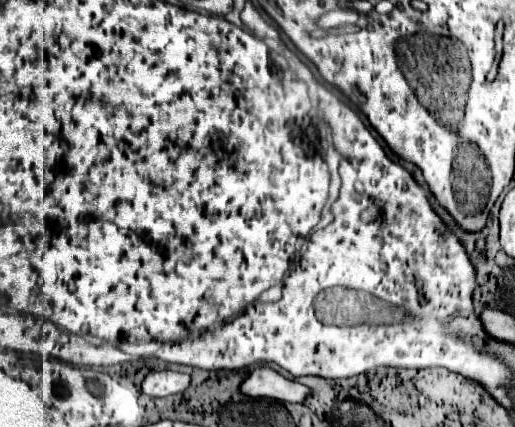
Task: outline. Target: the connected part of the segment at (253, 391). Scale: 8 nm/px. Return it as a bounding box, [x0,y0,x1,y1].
[241,366,311,404]

